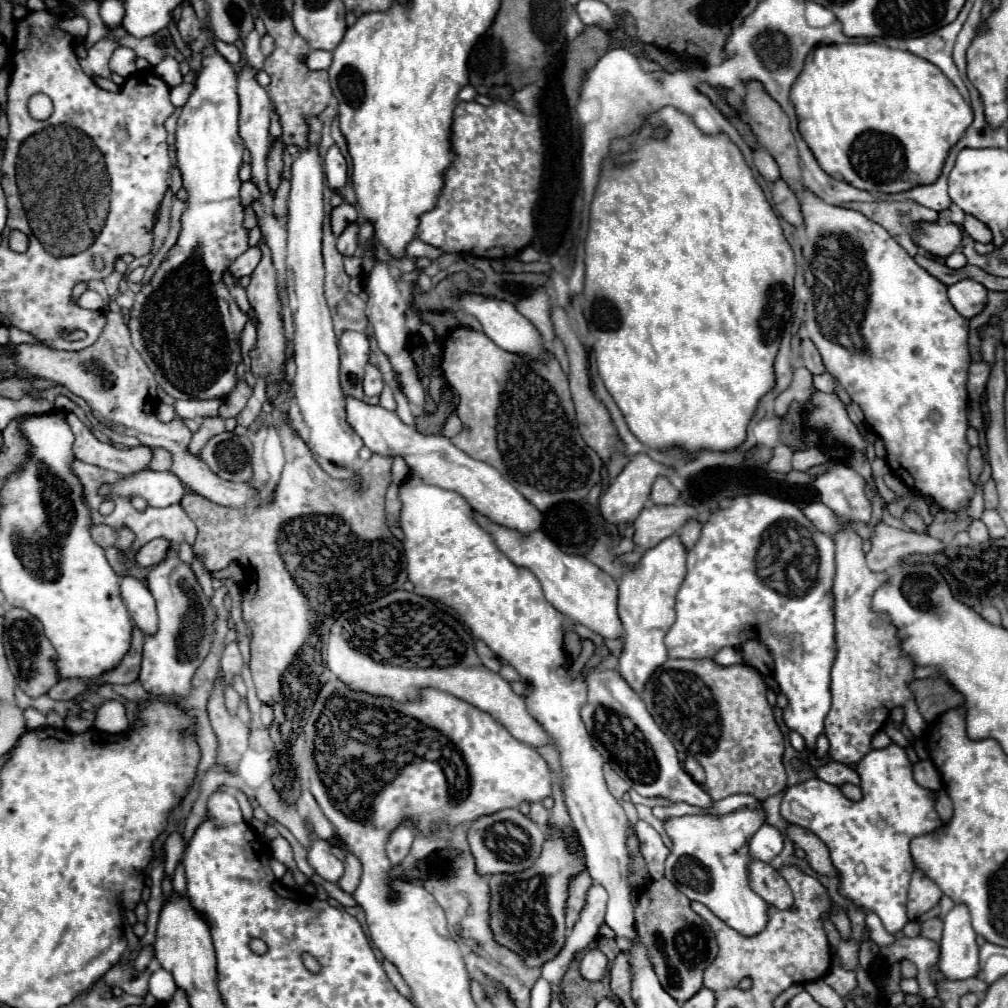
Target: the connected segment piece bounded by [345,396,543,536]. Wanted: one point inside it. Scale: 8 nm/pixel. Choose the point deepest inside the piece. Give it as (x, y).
(433, 458)

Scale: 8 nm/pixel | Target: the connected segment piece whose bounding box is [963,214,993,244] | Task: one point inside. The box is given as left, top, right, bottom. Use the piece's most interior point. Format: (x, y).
(977, 230)

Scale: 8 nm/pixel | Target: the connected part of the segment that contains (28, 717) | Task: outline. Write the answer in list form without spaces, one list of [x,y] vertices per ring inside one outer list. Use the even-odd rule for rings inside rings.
[[[27,708],[25,710],[25,722],[31,730],[37,730],[37,728],[43,728],[47,722],[45,722],[45,714],[35,710],[35,708]]]

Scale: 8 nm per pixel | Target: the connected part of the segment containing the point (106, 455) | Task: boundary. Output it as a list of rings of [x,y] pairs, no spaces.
[[[69,412],[67,422],[75,434],[75,446],[73,446],[75,458],[81,462],[95,464],[95,466],[119,472],[123,476],[129,476],[143,470],[151,460],[151,450],[147,446],[137,446],[131,450],[117,450],[111,444],[99,442],[75,414]]]

